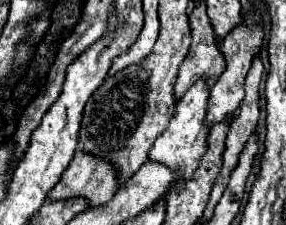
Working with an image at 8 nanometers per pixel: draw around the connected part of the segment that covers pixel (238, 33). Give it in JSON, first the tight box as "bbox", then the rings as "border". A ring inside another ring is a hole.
{"bbox":[206,22,262,126],"border":[[[240,22],[236,24],[236,28],[232,28],[220,42],[220,48],[224,52],[224,60],[226,60],[226,70],[220,74],[220,78],[214,82],[214,86],[210,88],[210,102],[208,102],[208,116],[206,116],[206,124],[212,126],[214,122],[220,122],[222,118],[226,118],[228,114],[238,112],[238,106],[244,98],[244,78],[250,70],[250,62],[254,58],[254,54],[258,54],[262,44],[262,22]]]}

